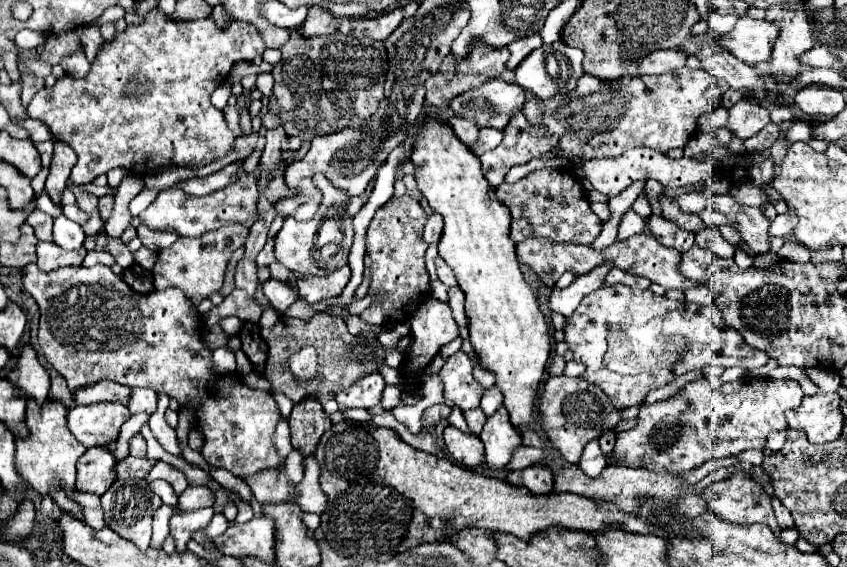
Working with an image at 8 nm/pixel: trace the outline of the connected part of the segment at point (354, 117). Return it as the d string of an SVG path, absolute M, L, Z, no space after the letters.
M298 29L290 31L290 39L280 47L282 61L274 65L272 75L276 79L274 97L282 107L282 125L288 135L312 141L318 135L332 135L346 127L364 127L376 113L378 103L384 99L384 79L388 71L388 57L382 41L356 39L342 33L326 37L304 37Z

